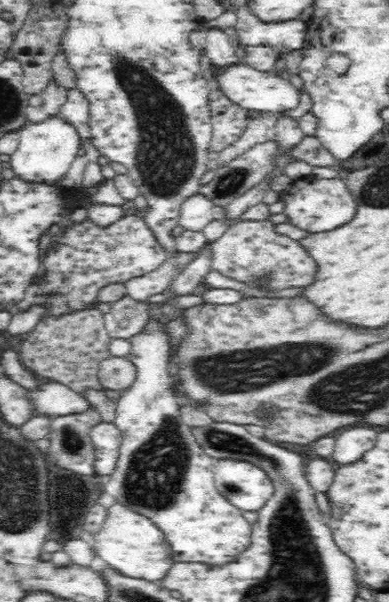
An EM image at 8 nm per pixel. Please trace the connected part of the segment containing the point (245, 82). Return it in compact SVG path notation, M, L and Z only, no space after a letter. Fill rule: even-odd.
M231 66L216 73L216 82L223 93L237 106L259 113L280 113L293 110L299 102L299 91L288 78L275 72L257 72L248 66Z

